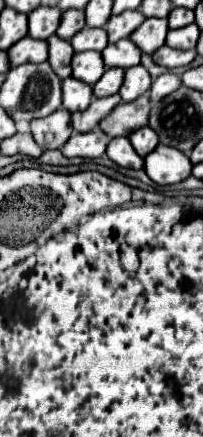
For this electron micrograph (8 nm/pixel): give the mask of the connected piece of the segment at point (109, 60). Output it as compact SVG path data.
M121 39L117 43L107 45L107 49L103 49L103 61L105 67L121 67L121 69L129 69L133 65L139 65L141 61L141 49L135 47L135 43L131 39Z

